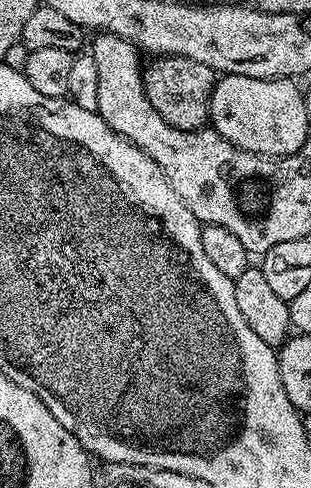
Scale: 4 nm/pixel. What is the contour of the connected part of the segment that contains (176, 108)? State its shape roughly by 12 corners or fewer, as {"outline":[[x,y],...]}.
{"outline":[[180,55],[146,64],[143,88],[182,131],[211,114],[217,72]]}

